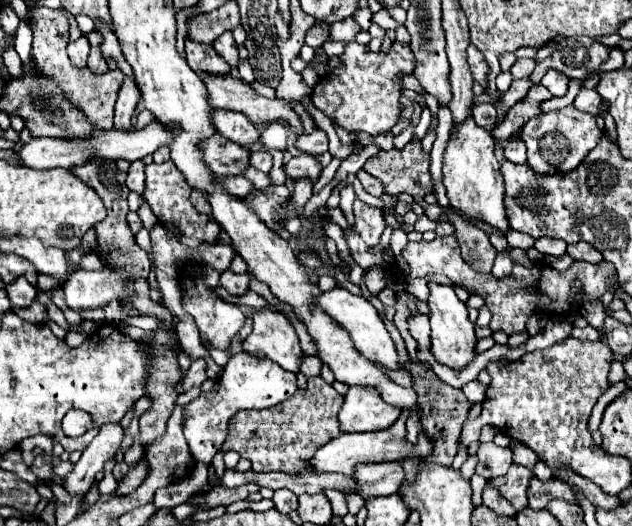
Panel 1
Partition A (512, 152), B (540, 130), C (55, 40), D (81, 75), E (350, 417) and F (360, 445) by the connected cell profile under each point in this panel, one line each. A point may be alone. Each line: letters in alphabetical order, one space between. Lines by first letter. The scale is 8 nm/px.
A
B
C D
E
F

